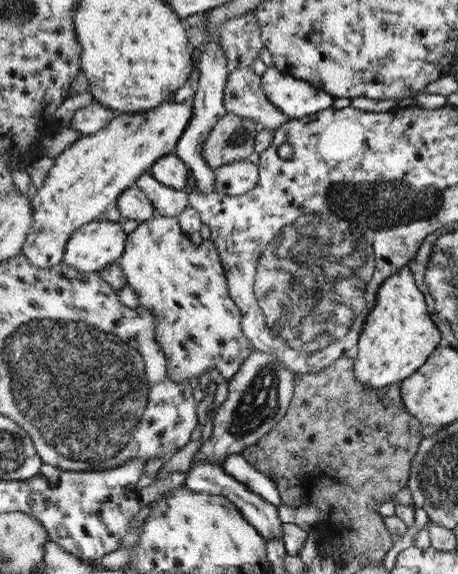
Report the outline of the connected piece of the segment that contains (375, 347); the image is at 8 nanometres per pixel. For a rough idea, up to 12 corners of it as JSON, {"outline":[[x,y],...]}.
{"outline":[[409,266],[379,286],[357,344],[357,379],[391,388],[441,333]]}

